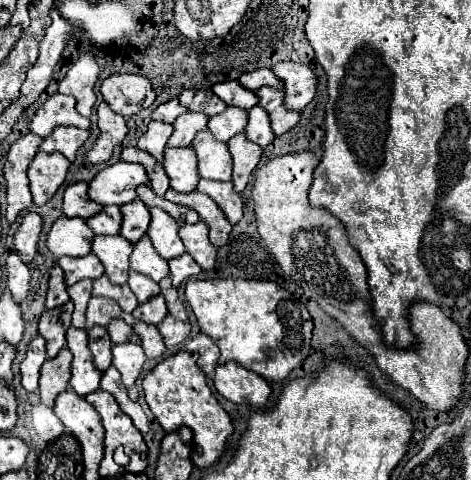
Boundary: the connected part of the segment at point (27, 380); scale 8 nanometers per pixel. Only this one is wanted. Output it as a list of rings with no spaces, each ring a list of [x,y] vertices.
[[[36,336],[30,344],[28,344],[28,352],[26,358],[20,364],[20,372],[22,372],[22,386],[26,392],[34,392],[38,388],[38,378],[40,378],[40,368],[46,362],[46,346],[42,336]]]

